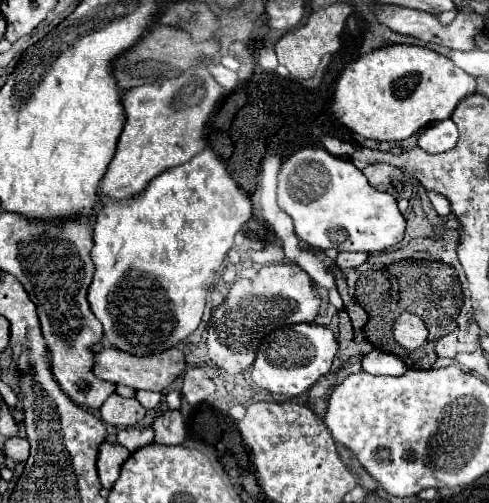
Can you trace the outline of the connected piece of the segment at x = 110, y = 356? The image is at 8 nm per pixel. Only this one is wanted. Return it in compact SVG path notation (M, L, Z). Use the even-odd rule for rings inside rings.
M110 347L96 353L96 365L94 365L96 377L104 381L114 381L114 383L128 385L132 389L150 389L150 391L164 391L178 375L182 375L184 369L186 369L184 353L176 347L170 351L158 353L154 357L130 357L128 353L122 353L120 349Z

